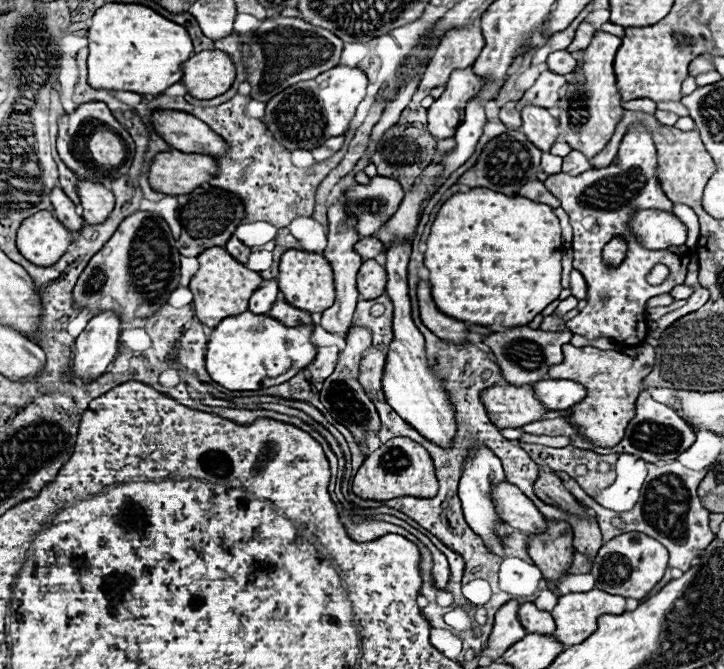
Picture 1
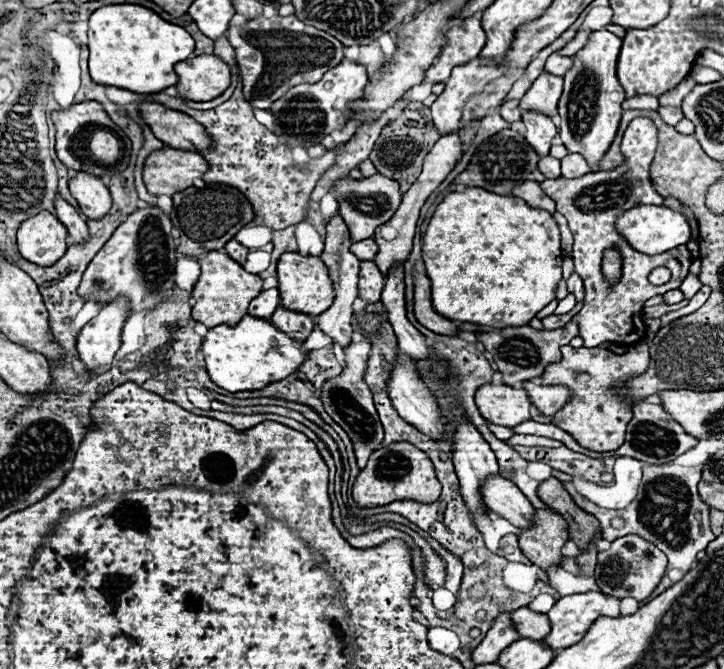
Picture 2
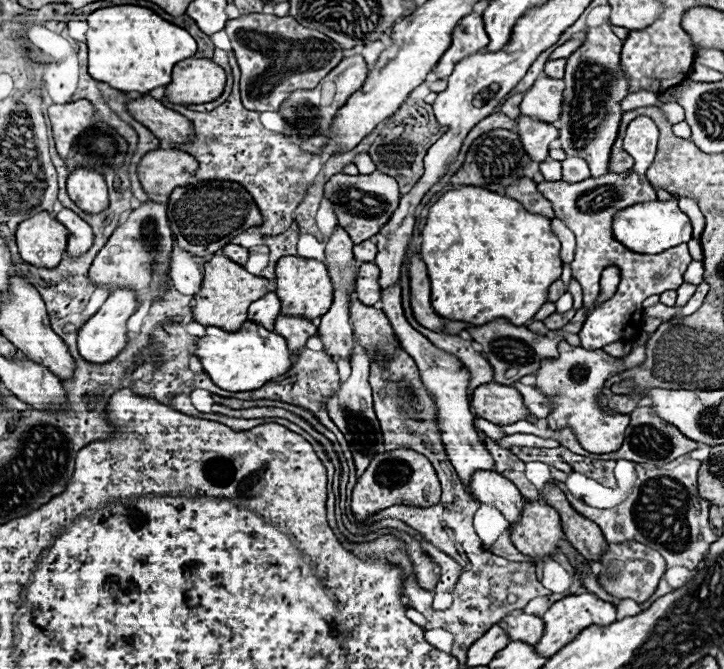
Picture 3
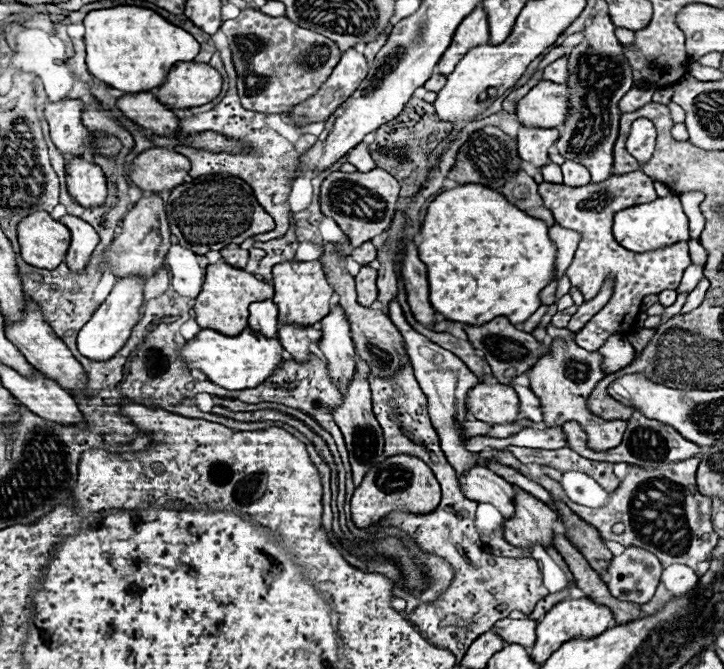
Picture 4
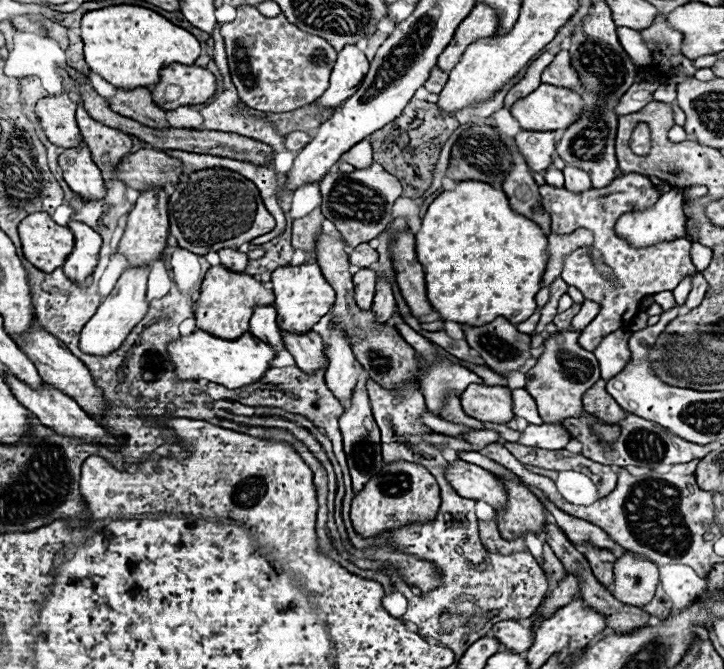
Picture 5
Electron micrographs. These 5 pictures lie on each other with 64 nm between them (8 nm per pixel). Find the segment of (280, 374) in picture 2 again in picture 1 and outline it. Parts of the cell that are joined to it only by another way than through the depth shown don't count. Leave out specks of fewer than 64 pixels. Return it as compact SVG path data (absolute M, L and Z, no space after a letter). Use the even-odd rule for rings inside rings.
M242 312L238 316L226 318L214 328L212 338L206 344L206 350L208 350L206 352L206 370L214 382L218 382L220 386L224 386L228 390L262 390L262 388L282 384L316 358L316 346L310 344L312 330L314 330L314 324L286 328L270 316L258 316L258 314L250 314L250 312Z

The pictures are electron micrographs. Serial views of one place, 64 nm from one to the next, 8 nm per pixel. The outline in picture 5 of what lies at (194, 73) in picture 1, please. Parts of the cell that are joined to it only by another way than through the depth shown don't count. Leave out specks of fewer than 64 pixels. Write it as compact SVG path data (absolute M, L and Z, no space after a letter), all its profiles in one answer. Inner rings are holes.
M166 66L160 70L160 82L150 88L152 100L162 110L174 110L178 106L192 106L192 104L204 104L210 100L216 92L216 76L210 74L206 68L200 66ZM166 86L180 86L182 96L174 102L166 102L164 92Z

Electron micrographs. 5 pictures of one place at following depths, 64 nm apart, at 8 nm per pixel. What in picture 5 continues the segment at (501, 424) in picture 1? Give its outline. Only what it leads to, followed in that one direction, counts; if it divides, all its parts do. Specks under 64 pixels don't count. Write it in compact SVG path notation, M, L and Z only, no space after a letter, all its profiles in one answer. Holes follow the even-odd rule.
M468 386L460 394L460 402L468 416L482 422L506 424L514 418L512 394L504 386Z

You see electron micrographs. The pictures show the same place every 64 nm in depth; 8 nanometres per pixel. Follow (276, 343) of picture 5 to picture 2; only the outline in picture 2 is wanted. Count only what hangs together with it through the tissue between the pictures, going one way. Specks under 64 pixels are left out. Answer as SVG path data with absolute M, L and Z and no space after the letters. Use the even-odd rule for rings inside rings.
M276 288L262 290L262 294L256 296L256 298L250 302L248 314L254 316L254 318L266 318L266 320L270 320L270 316L274 314L274 310L276 310L278 306L280 306L278 290L276 290Z

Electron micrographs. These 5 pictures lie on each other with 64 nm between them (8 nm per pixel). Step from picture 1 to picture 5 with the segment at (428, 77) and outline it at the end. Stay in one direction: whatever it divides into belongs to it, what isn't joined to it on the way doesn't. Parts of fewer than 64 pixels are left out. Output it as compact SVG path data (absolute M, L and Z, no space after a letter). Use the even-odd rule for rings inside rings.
M478 2L474 10L468 14L468 18L458 26L446 50L438 56L438 68L450 72L458 64L458 58L464 54L466 46L470 46L470 42L476 42L478 38L492 36L498 28L498 22L500 22L498 12L492 6Z

